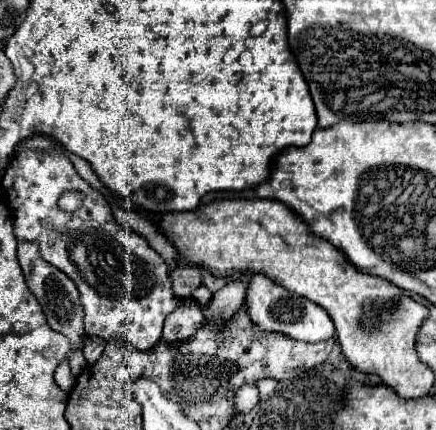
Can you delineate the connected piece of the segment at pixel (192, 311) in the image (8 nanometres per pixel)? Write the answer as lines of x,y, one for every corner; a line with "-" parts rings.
185,299
185,305
177,311
173,311
165,319
165,329
161,343
165,345
181,345
195,337
195,329
199,329
203,323
203,309
195,305
191,299

